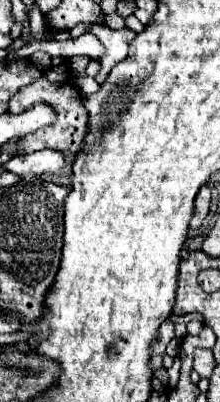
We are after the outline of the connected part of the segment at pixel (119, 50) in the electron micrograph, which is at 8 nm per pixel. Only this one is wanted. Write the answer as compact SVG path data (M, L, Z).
M81 23L81 25L75 25L75 27L69 31L69 35L71 35L71 37L79 37L79 35L83 35L83 33L87 33L87 31L89 31L89 33L95 33L95 35L99 37L99 41L105 45L105 55L99 59L103 67L101 67L99 75L95 77L97 83L103 83L105 77L109 75L111 67L127 57L127 45L129 45L129 41L131 41L129 37L133 37L133 35L137 35L137 33L131 31L129 27L123 27L123 29L115 31L115 29L107 27L107 25Z

